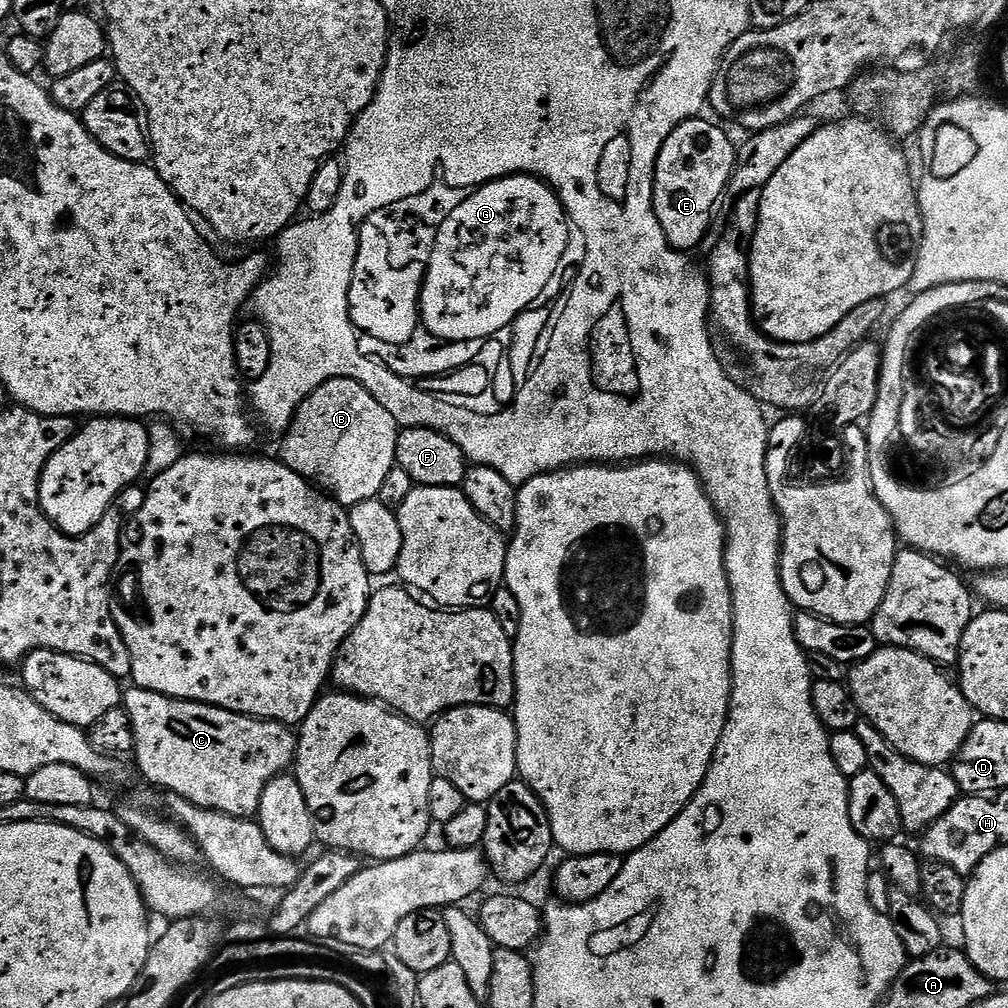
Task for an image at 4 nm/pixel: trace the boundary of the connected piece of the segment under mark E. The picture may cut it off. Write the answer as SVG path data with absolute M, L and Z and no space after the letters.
M693 118L681 122L670 134L670 138L666 138L656 163L656 177L652 191L654 210L658 214L658 222L666 234L666 238L677 250L699 249L703 236L707 234L713 215L717 211L716 203L723 198L724 192L726 196L732 183L732 176L736 173L737 145L732 145L731 138L718 125L711 124L710 121L704 119Z

